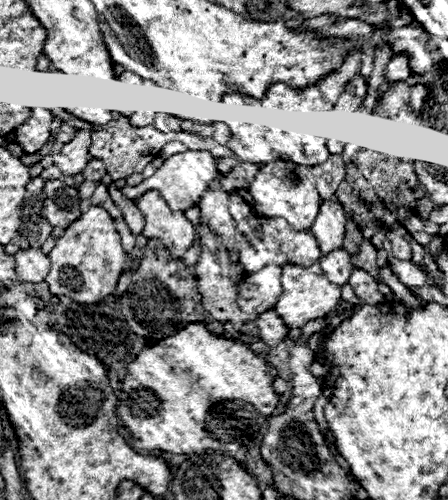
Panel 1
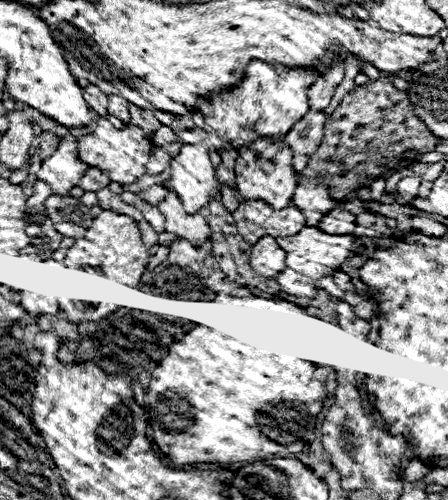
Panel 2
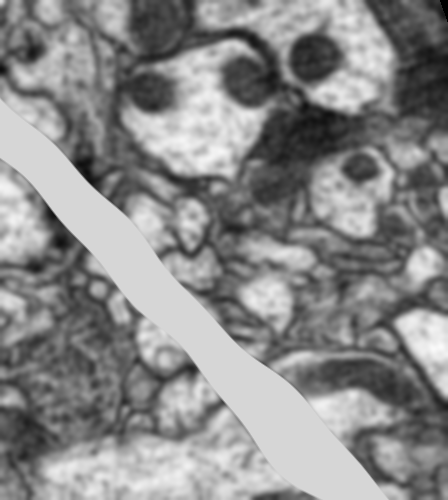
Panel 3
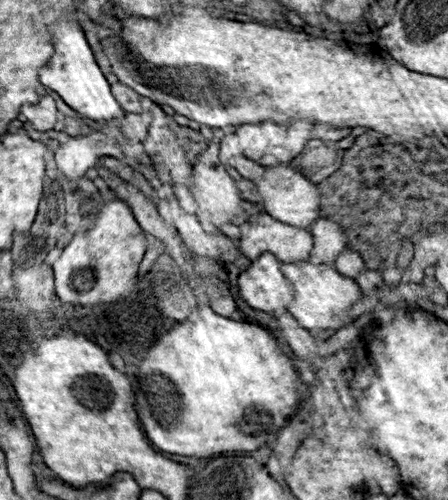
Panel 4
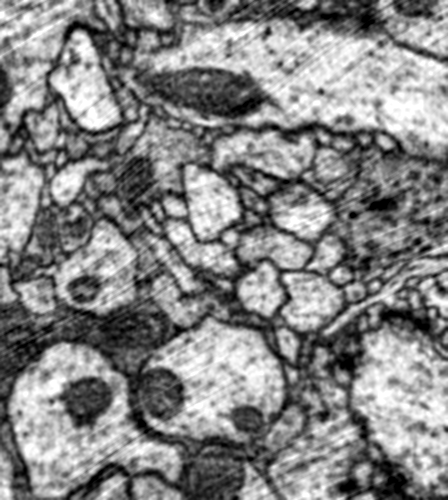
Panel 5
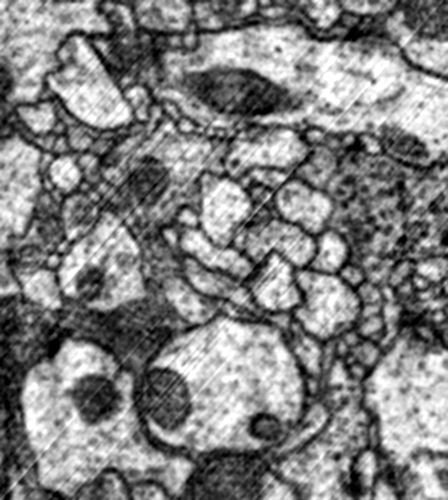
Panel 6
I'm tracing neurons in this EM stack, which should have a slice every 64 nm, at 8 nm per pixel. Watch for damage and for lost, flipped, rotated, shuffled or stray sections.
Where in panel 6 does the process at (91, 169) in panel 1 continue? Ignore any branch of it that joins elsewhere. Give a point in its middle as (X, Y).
(113, 175)

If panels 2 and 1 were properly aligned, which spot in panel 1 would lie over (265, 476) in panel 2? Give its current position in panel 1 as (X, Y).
(204, 470)

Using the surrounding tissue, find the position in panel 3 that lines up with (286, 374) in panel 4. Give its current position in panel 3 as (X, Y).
(138, 142)

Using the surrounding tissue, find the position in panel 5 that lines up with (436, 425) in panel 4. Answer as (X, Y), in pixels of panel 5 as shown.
(425, 422)

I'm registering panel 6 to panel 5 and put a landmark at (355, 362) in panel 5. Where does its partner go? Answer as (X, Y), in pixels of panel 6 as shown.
(370, 365)

